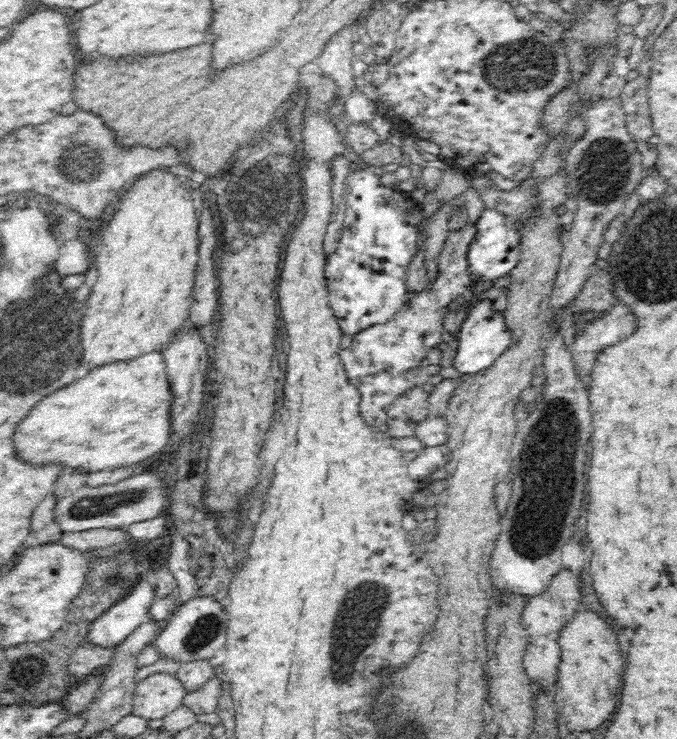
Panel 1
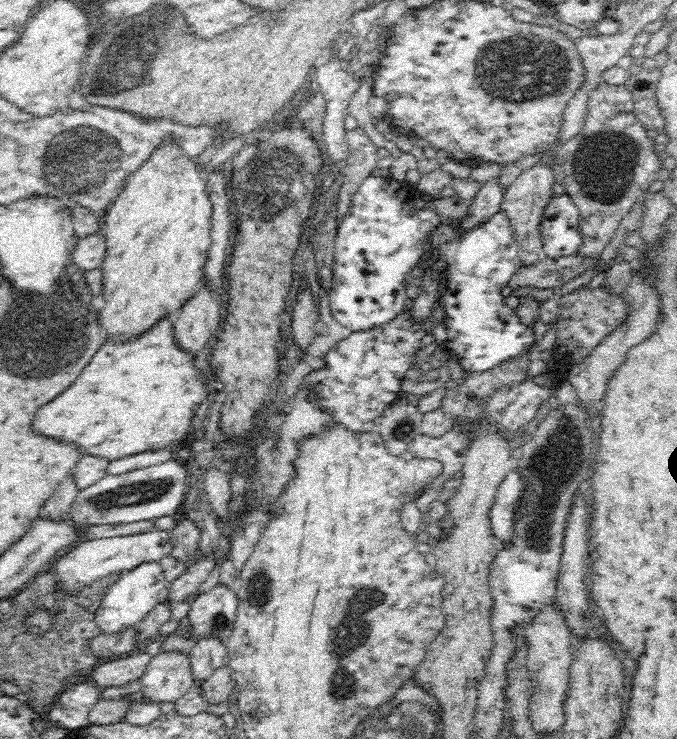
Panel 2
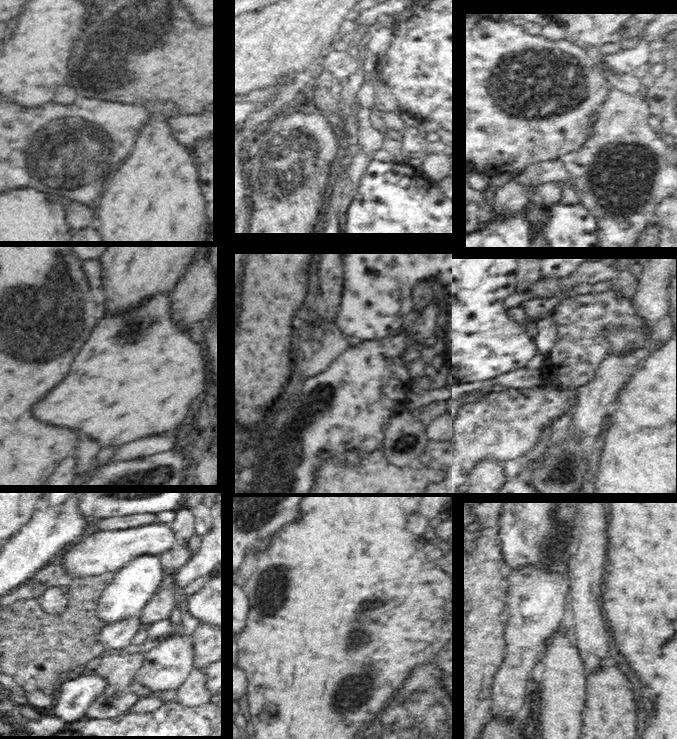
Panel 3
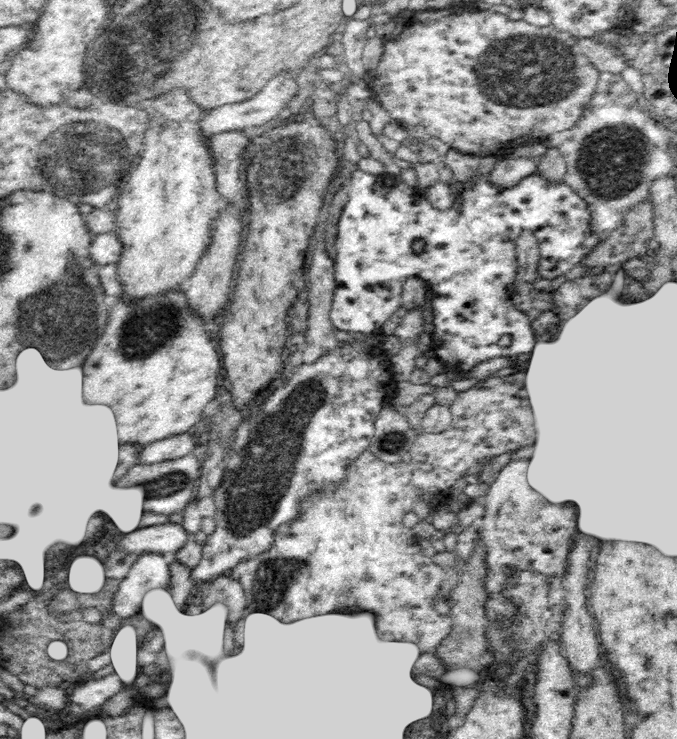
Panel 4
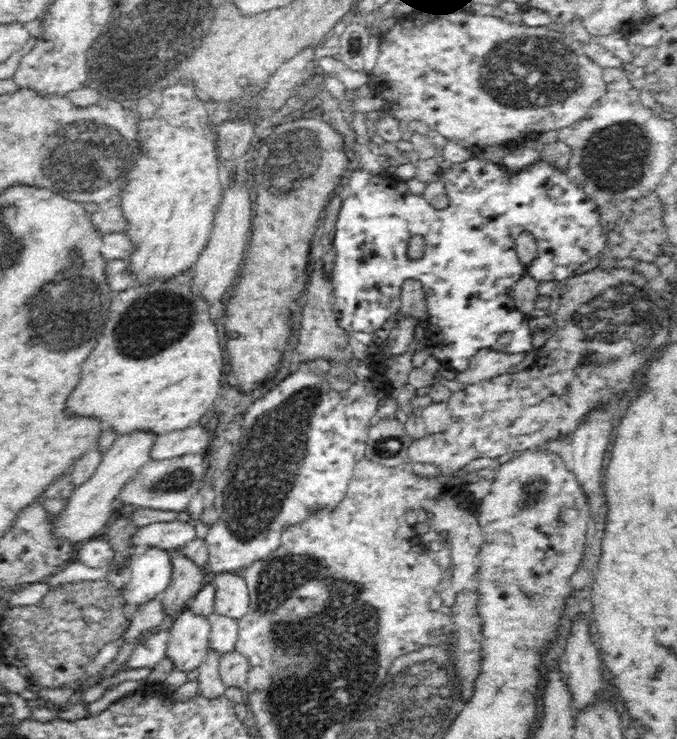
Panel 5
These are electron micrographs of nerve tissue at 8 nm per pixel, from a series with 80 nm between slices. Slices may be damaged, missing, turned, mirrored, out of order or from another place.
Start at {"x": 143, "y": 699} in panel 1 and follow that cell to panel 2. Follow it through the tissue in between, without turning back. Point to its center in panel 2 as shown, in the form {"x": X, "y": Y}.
{"x": 169, "y": 676}

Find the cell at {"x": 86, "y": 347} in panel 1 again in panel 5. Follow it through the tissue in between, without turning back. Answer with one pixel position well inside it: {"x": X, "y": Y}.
{"x": 171, "y": 196}

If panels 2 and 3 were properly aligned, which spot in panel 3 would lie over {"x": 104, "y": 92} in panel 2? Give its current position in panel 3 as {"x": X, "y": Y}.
{"x": 91, "y": 86}

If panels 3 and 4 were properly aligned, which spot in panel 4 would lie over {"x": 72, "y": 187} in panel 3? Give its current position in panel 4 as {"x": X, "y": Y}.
{"x": 85, "y": 193}

